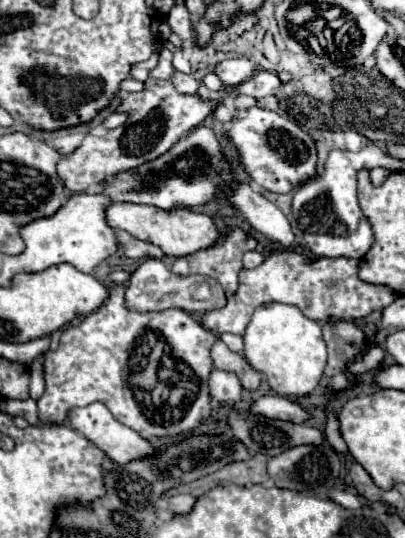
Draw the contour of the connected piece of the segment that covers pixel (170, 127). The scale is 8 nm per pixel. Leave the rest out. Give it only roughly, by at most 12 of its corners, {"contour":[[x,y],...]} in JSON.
{"contour":[[162,50],[144,90],[116,108],[128,120],[86,134],[58,162],[84,192],[164,154],[216,108],[172,88]]}

